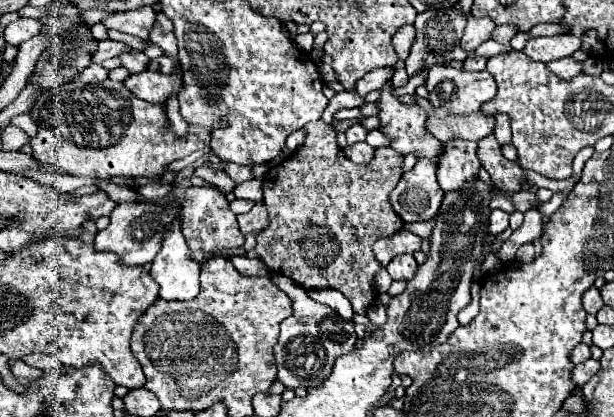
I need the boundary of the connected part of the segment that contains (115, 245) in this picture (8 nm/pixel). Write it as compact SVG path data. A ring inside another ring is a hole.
M141 202L141 204L119 204L111 212L111 222L105 230L97 232L93 246L97 252L111 252L119 258L123 266L147 266L153 262L159 242L161 230L169 224L169 216L163 214L163 206L159 202Z

